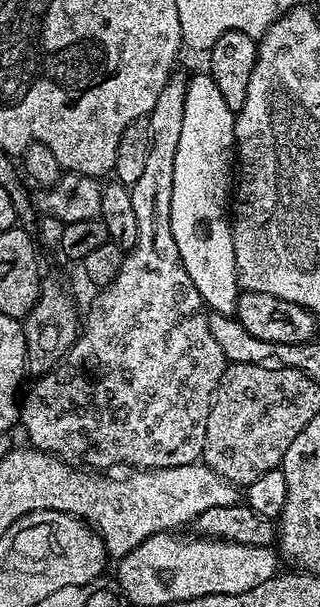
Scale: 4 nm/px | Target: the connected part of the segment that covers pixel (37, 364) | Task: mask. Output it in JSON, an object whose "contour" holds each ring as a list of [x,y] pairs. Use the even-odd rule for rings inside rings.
{"contour":[[[43,277],[40,296],[22,322],[22,331],[26,341],[26,372],[30,376],[41,376],[59,369],[58,361],[65,359],[80,329],[80,310],[70,295],[70,290],[58,278]]]}

